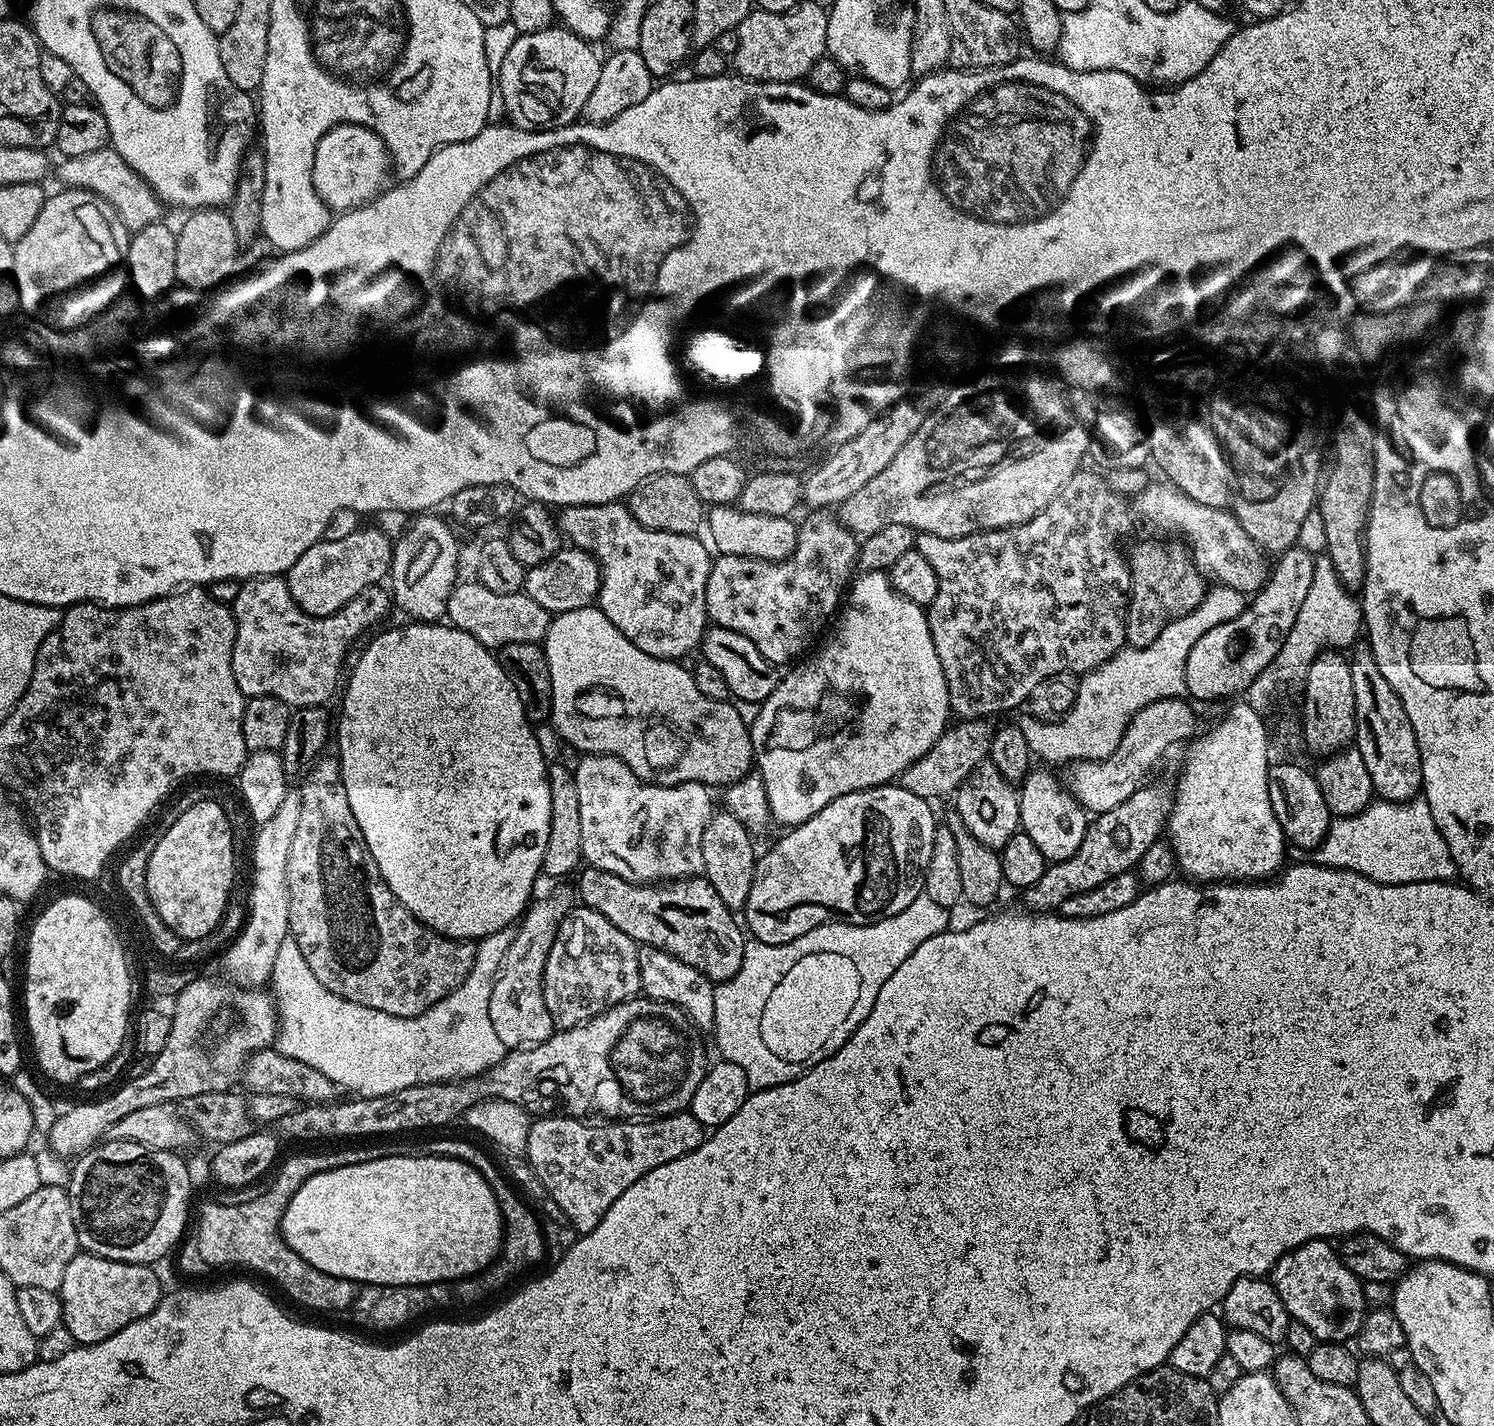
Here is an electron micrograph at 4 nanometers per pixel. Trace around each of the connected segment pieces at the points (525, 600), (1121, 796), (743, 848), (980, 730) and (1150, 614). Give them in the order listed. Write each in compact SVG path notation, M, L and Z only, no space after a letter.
M479 582L471 583L457 583L450 594L446 620L451 627L470 634L470 638L486 645L489 650L498 650L510 642L540 644L543 641L548 627L552 625L552 616L528 597L525 591L494 594L494 590L486 590L486 586Z
M1184 698L1150 702L1150 706L1134 714L1134 718L1126 726L1118 750L1114 750L1112 756L1105 760L1077 760L1067 765L1066 787L1072 797L1092 814L1114 810L1114 806L1126 802L1130 794L1144 787L1149 779L1148 771L1167 754L1171 744L1183 745L1193 739L1197 731L1196 716L1187 703L1192 705Z
M727 810L713 811L710 822L702 834L702 860L704 862L703 879L714 886L718 898L726 902L733 910L743 909L746 898L750 898L750 886L754 882L754 870L758 859L758 851L754 845L751 832L734 818Z
M987 719L978 720L960 720L955 726L949 726L944 729L942 735L938 738L938 742L934 742L934 746L930 746L930 750L926 754L922 754L922 758L918 758L918 762L914 762L910 766L906 766L904 773L898 777L898 783L901 788L910 790L910 794L918 794L918 798L932 802L935 796L951 797L957 788L962 786L964 781L979 764L985 763L989 759L988 751L992 745L993 725Z
M1144 544L1130 556L1132 591L1128 597L1126 641L1133 648L1150 646L1150 642L1170 626L1170 622L1190 614L1190 610L1197 608L1205 596L1204 573L1197 570L1191 555L1180 548L1155 548L1152 544Z

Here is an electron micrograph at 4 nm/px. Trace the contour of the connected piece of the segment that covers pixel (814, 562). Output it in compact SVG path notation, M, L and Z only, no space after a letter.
M812 510L807 514L809 516L804 521L801 519L796 529L798 542L794 546L792 555L784 560L759 560L756 556L717 555L712 561L709 582L706 584L708 620L717 628L734 630L750 638L750 642L758 646L760 653L777 666L787 665L803 657L809 651L808 643L811 642L812 636L818 635L824 627L825 629L829 627L853 579L852 567L854 569L857 567L860 554L860 540L843 524L835 511Z

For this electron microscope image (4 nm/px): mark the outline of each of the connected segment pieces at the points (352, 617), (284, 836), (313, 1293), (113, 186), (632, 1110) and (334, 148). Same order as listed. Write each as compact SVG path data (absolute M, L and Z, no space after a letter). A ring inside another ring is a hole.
M261 576L259 580L246 580L241 583L238 598L230 605L232 617L236 620L236 637L232 651L232 669L234 682L242 690L245 698L254 696L273 696L295 710L309 708L315 704L324 706L336 692L336 683L340 680L340 671L344 668L344 659L352 648L352 643L363 632L371 633L376 623L383 618L390 608L390 596L383 587L362 590L342 610L329 616L307 616L290 598L287 579L279 576Z
M290 790L282 798L282 806L270 818L270 822L255 829L252 844L252 893L246 899L244 928L236 941L222 954L224 972L229 981L241 986L262 986L272 979L274 957L278 946L290 934L288 930L288 887L286 886L286 858L290 858L290 846L298 830L298 813L302 811L299 791Z
M424 1140L418 1148L422 1156L449 1156L455 1160L466 1162L490 1186L494 1198L500 1207L500 1217L504 1220L504 1242L502 1255L493 1260L479 1275L468 1276L464 1280L445 1282L443 1284L369 1284L359 1289L353 1281L338 1278L310 1266L306 1258L294 1254L290 1246L286 1246L283 1234L280 1233L280 1219L294 1194L314 1174L322 1174L337 1166L357 1164L372 1159L373 1149L340 1148L337 1152L300 1152L292 1156L284 1165L281 1163L271 1177L272 1185L261 1196L256 1196L249 1206L248 1212L256 1221L252 1225L240 1224L236 1232L240 1236L248 1236L248 1264L256 1272L269 1276L286 1295L308 1308L321 1308L328 1312L331 1308L344 1308L352 1304L352 1316L364 1328L373 1328L376 1332L388 1332L391 1328L400 1328L420 1316L427 1310L428 1304L436 1308L452 1308L455 1304L476 1304L483 1296L495 1290L496 1284L504 1284L511 1276L527 1270L531 1264L545 1259L544 1229L541 1217L536 1217L524 1205L525 1197L510 1183L503 1171L496 1169L496 1164L480 1148L475 1148L468 1140ZM509 1184L509 1185L508 1185ZM524 1199L524 1200L523 1200ZM356 1300L356 1301L355 1301Z
M109 146L102 150L93 150L91 154L65 156L59 162L61 185L85 188L110 202L110 206L118 210L118 218L122 218L129 233L142 230L142 226L150 226L161 219L161 200L156 197L152 187L126 164L126 158L122 158L116 148Z
M647 998L623 1000L578 1026L553 1031L546 1042L509 1051L502 1062L491 1065L486 1072L467 1076L464 1080L415 1084L406 1090L398 1090L385 1096L344 1098L348 1100L300 1106L294 1114L282 1118L278 1128L292 1140L328 1140L331 1136L392 1136L395 1132L412 1132L415 1128L440 1128L459 1116L461 1119L469 1108L481 1104L483 1100L505 1100L518 1105L533 1106L532 1104L543 1098L543 1088L547 1084L556 1088L561 1102L564 1103L563 1111L577 1118L587 1117L587 1112L597 1112L600 1115L597 1117L611 1118L616 1122L673 1116L675 1112L685 1111L691 1105L694 1090L698 1090L698 1082L702 1082L710 1067L710 1059L704 1053L704 1044L699 1035L701 1033L696 1025L678 1006Z
M339 124L316 143L312 181L315 192L329 209L348 211L379 195L390 169L391 160L385 144L373 131L361 124Z

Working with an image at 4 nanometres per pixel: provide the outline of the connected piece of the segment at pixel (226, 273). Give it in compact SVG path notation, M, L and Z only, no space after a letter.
M197 208L189 211L184 225L176 232L176 250L174 253L174 274L181 288L191 288L201 294L216 290L237 275L242 246L238 234L234 234L234 225L230 223L224 208Z

